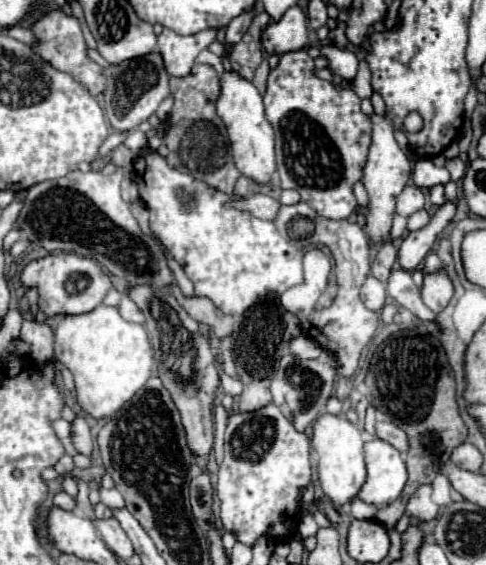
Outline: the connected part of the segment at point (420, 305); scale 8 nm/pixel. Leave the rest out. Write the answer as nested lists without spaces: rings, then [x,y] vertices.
[[[393,269],[389,281],[387,281],[387,291],[389,295],[407,311],[411,311],[417,319],[421,321],[431,321],[435,323],[435,313],[429,311],[425,307],[425,303],[421,301],[421,293],[419,289],[413,285],[411,273],[403,271],[403,269]]]

